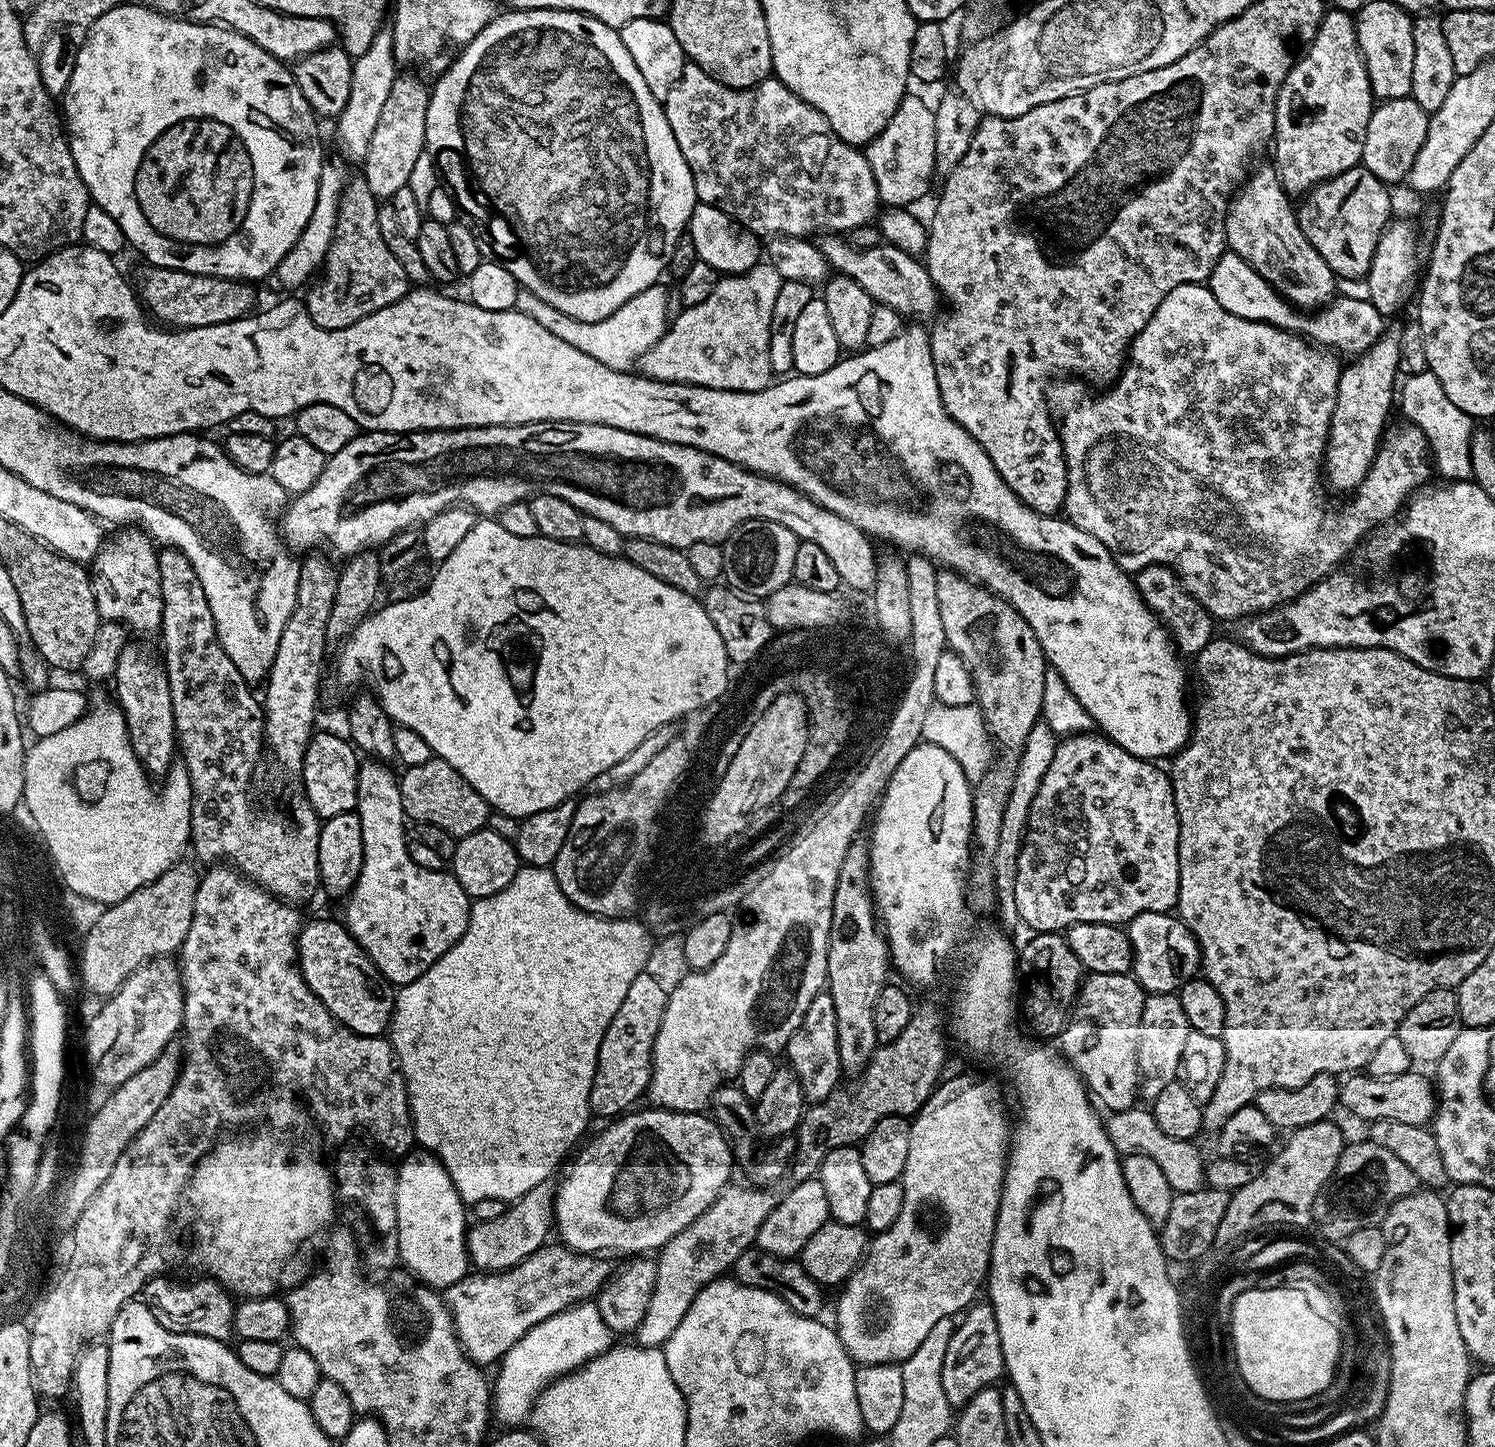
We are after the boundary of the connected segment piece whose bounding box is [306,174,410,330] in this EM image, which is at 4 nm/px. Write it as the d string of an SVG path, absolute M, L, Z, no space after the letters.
M356 174L353 180L351 177L345 183L330 250L318 279L306 295L310 318L326 330L342 330L374 314L374 310L382 310L382 306L398 302L410 290L410 281L401 263L382 242L381 231L378 230L379 208L378 198L373 195L363 175Z

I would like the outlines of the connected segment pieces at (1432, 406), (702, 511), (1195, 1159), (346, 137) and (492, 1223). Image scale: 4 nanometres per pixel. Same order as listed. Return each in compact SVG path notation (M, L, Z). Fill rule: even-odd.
M1428 369L1405 377L1398 392L1398 406L1409 423L1418 426L1427 436L1432 462L1445 481L1464 481L1472 477L1469 438L1474 431L1473 419L1450 401L1438 378Z
M545 422L543 424L499 424L498 426L486 426L485 428L446 428L435 432L361 431L353 440L346 442L346 446L342 446L342 450L338 450L332 456L327 457L318 482L314 482L314 486L310 486L310 490L299 493L293 499L296 501L292 505L290 505L291 503L287 505L287 508L289 508L288 513L284 516L284 528L282 524L282 539L289 549L300 554L307 553L309 550L323 549L320 547L325 544L329 548L329 550L327 549L329 553L337 552L340 558L347 558L356 556L359 552L369 551L373 546L382 546L402 530L423 526L428 523L428 520L434 518L435 515L442 514L448 508L463 506L471 508L477 514L492 518L503 513L514 502L527 501L531 497L542 494L554 494L558 498L566 498L566 502L570 502L570 506L574 506L579 512L594 518L602 518L602 522L614 526L614 530L618 530L618 534L622 534L625 538L653 540L654 542L662 542L666 546L682 549L688 549L696 542L722 542L739 524L744 524L748 520L778 522L782 526L786 526L786 530L793 532L797 541L809 540L814 542L814 546L819 546L830 557L830 562L834 562L834 567L838 569L841 585L847 586L849 584L852 588L868 590L873 587L875 582L878 555L876 556L875 550L872 549L873 541L869 536L862 530L858 530L858 526L854 526L854 522L846 522L846 518L838 518L838 514L830 514L830 510L818 506L818 502L814 502L808 496L803 496L797 488L783 484L781 480L772 480L768 476L760 476L757 472L738 466L726 458L718 458L714 454L703 452L697 448L662 442L658 438L650 438L649 436L634 434L626 430L618 430L614 426L602 426L601 424Z
M1137 1106L1127 1108L1121 1112L1113 1112L1107 1117L1106 1127L1110 1142L1116 1147L1117 1152L1127 1154L1141 1152L1146 1158L1154 1158L1162 1174L1166 1174L1166 1182L1170 1182L1173 1193L1193 1192L1205 1187L1204 1170L1206 1167L1205 1157L1200 1157L1197 1146L1191 1140L1179 1140L1170 1138L1170 1134L1162 1134L1162 1126L1154 1122L1151 1111L1147 1107Z
M381 25L375 38L363 55L355 57L352 65L350 97L342 114L337 117L336 134L341 148L356 162L369 152L371 135L378 126L383 105L393 90L398 75L396 56L393 54L393 30L391 25Z
M551 1183L539 1184L534 1186L534 1190L530 1190L523 1196L521 1200L515 1201L511 1206L505 1207L504 1212L498 1218L493 1220L482 1220L473 1223L469 1227L468 1233L468 1259L473 1265L476 1264L477 1269L483 1270L485 1273L502 1272L505 1268L513 1268L518 1262L522 1262L526 1258L530 1258L530 1254L534 1254L539 1248L549 1243L551 1233L554 1228L554 1213L556 1211L556 1188Z

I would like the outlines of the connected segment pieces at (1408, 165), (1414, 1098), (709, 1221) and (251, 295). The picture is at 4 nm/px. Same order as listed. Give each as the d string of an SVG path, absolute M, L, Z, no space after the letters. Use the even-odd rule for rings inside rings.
M1411 96L1406 98L1394 98L1393 100L1381 100L1375 105L1370 114L1370 122L1366 126L1366 138L1362 149L1362 164L1377 176L1384 184L1395 186L1396 183L1407 181L1410 170L1414 166L1414 158L1418 156L1418 150L1422 148L1422 142L1426 142L1426 130L1428 129L1429 113L1418 106Z
M1413 1070L1406 1074L1398 1074L1398 1078L1374 1078L1367 1074L1349 1075L1340 1085L1339 1107L1349 1108L1358 1119L1364 1120L1363 1122L1390 1118L1394 1122L1410 1122L1410 1126L1427 1125L1435 1117L1438 1101L1433 1081L1429 1077L1427 1080L1419 1071Z
M729 1186L686 1230L674 1234L670 1242L659 1249L656 1265L658 1278L654 1278L654 1294L650 1294L650 1306L646 1308L646 1318L637 1326L634 1340L641 1348L661 1347L678 1330L690 1302L712 1280L721 1279L731 1269L734 1261L747 1248L753 1247L756 1235L766 1222L770 1210L774 1210L778 1196L767 1187L735 1188Z
M141 263L141 268L134 276L134 287L140 303L153 317L157 316L159 323L164 326L173 326L175 329L197 328L198 326L218 326L222 322L240 320L249 315L257 307L256 292L251 283L242 280L227 280L217 276L195 276L186 270L173 268L159 268L156 264Z

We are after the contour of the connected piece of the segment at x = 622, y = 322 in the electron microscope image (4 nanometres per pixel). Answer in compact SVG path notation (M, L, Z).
M657 282L646 290L634 294L634 298L630 298L630 302L618 306L618 310L614 310L614 314L610 318L602 318L602 322L578 322L578 318L570 318L570 314L562 314L562 310L554 310L554 306L550 306L550 302L542 302L542 298L538 298L538 294L530 294L530 290L525 288L521 288L518 294L515 311L534 318L534 322L538 322L538 326L546 326L546 330L550 330L550 334L562 338L562 342L570 342L570 346L578 346L578 350L582 350L582 354L590 354L590 358L598 358L598 362L602 362L606 366L617 368L619 372L627 372L639 365L640 359L664 337L664 333L668 330L670 323L668 292L662 285L663 283Z

